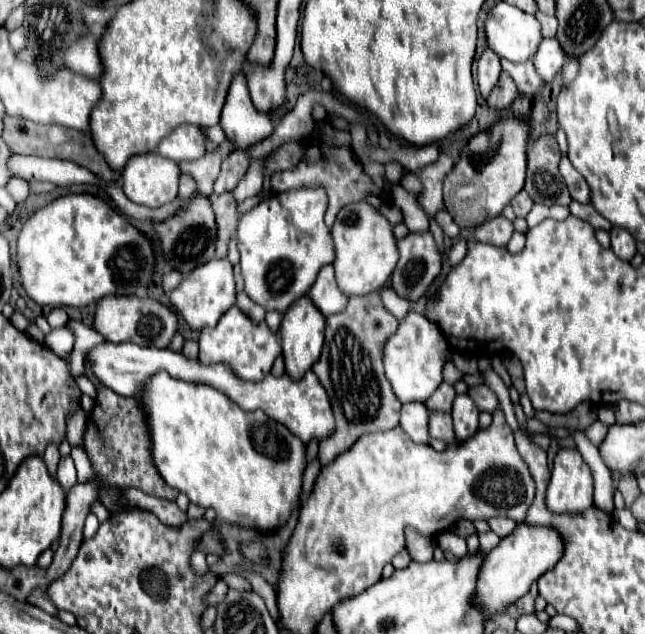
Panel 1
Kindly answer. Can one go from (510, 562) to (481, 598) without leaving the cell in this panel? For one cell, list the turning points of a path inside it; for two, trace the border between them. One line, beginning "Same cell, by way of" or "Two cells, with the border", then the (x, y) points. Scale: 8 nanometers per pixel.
Same cell, by way of (502, 586)

